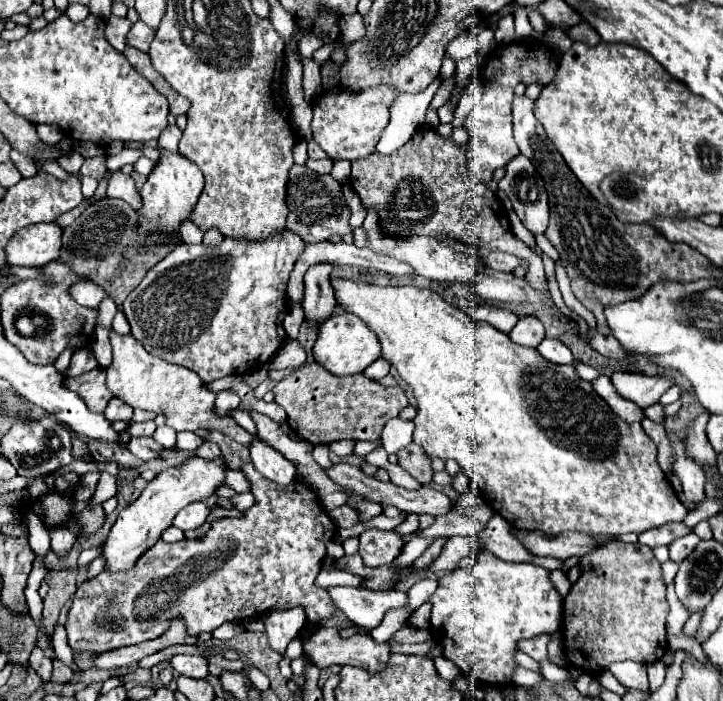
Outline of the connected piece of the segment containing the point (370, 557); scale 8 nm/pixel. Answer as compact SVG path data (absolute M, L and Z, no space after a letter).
M366 529L360 535L360 555L364 559L364 565L378 567L392 563L404 547L402 535L392 531L380 531L380 529Z

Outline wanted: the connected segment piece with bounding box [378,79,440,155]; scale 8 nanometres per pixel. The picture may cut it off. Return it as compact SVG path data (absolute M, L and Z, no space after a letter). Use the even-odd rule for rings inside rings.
M436 79L428 89L422 93L410 95L410 93L400 93L398 99L390 107L390 123L386 125L380 141L378 141L378 151L384 155L394 153L400 149L416 129L424 127L424 117L426 109L434 97L434 93L440 87L440 79Z

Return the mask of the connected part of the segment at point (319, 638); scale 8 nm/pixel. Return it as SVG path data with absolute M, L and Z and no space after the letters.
M322 627L312 634L312 637L304 639L304 655L308 661L320 669L330 667L330 665L354 665L362 667L370 673L378 673L386 667L390 647L388 643L374 643L370 635L352 635L348 639L342 639L338 629L332 627Z

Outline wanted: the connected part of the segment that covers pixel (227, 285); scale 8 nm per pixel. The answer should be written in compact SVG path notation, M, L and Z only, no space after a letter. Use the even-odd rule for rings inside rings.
M290 231L260 241L224 239L218 247L178 245L156 263L142 283L124 299L122 309L132 327L132 337L154 357L196 371L204 383L226 375L242 375L266 365L286 341L286 331L282 327L288 313L286 283L302 249L304 241Z

